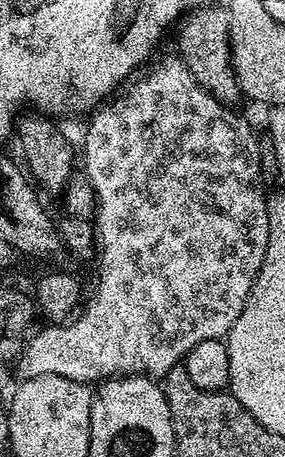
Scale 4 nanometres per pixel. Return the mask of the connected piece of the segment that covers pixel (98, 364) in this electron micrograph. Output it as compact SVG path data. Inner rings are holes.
M176 55L173 56L167 57L166 60L159 61L158 64L142 78L142 80L134 79L132 81L132 84L134 83L133 89L131 89L126 96L118 95L116 99L112 101L114 104L111 105L110 108L101 106L92 113L92 115L94 114L93 121L90 122L89 129L85 132L85 165L83 165L83 171L86 178L91 182L93 189L97 191L97 211L95 213L95 261L97 260L97 285L94 286L93 293L91 293L90 296L88 293L83 307L72 317L72 319L68 322L50 323L48 326L45 326L49 328L39 329L38 332L26 342L25 349L22 350L21 357L17 360L17 372L19 374L18 377L20 377L21 380L34 380L40 376L58 376L59 378L74 380L80 384L92 385L94 382L108 380L114 376L148 376L150 378L164 378L170 370L178 367L178 365L184 361L181 360L184 356L186 359L186 357L192 353L193 348L199 346L199 342L203 342L204 340L220 340L228 337L235 326L235 318L239 318L239 314L243 310L247 298L251 294L255 278L263 266L263 258L267 254L267 242L269 241L269 219L267 218L267 202L265 201L267 187L265 188L265 180L261 177L261 144L257 141L257 136L253 133L252 126L249 125L239 113L232 112L232 110L229 109L232 107L230 107L226 101L216 100L206 88L199 86L199 82L195 82L195 78L191 74L191 70L186 66L184 60L178 58Z

